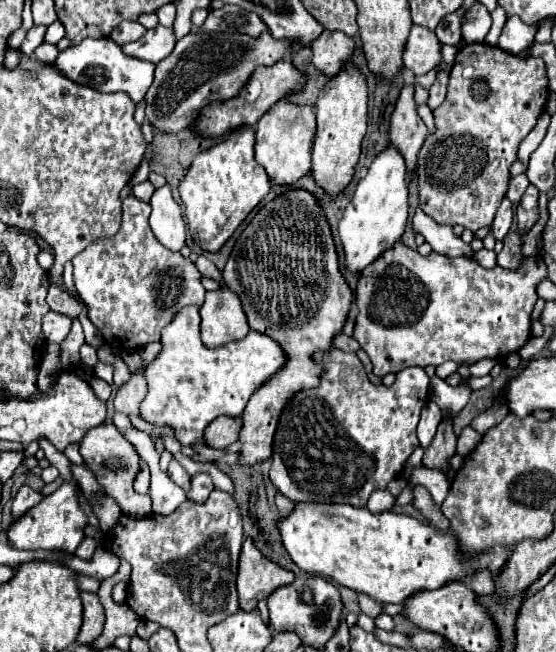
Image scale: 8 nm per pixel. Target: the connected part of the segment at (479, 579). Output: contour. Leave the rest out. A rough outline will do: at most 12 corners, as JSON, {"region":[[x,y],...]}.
{"region":[[489,571],[471,575],[471,587],[477,595],[493,593],[493,575]]}

